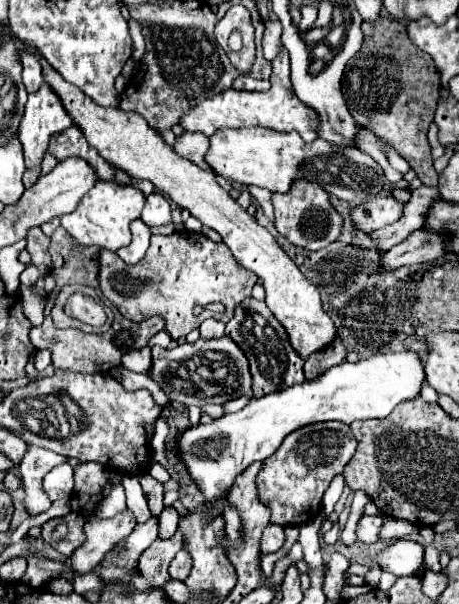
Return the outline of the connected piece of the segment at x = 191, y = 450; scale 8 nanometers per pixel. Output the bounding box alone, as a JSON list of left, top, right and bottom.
[179,351,425,546]

